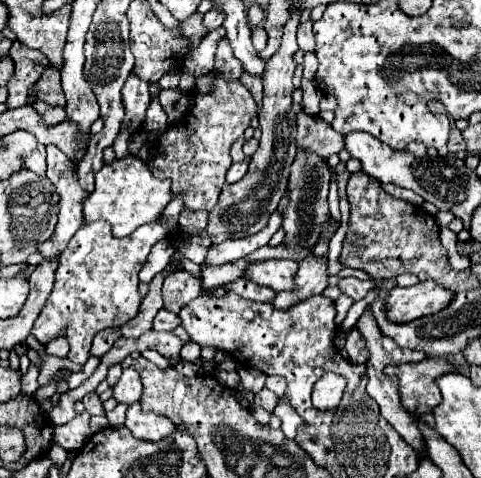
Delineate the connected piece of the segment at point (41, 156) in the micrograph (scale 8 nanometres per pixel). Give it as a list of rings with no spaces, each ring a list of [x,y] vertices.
[[[37,144],[37,150],[31,156],[25,156],[23,168],[35,170],[39,176],[45,176],[45,146]]]

